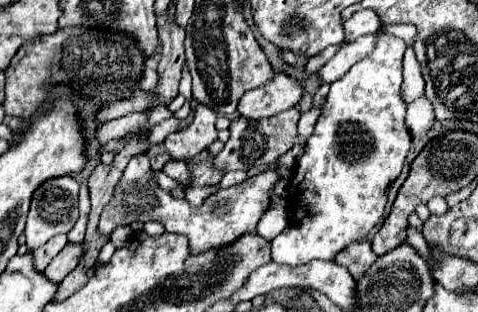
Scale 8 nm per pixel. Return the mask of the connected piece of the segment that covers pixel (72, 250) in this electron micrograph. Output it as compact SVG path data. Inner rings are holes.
M67 244L57 254L57 258L53 258L53 262L45 268L45 276L55 282L61 282L71 270L75 270L79 260L83 258L83 252L83 244Z

